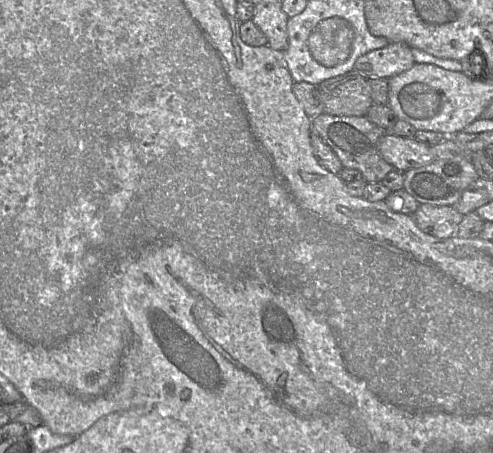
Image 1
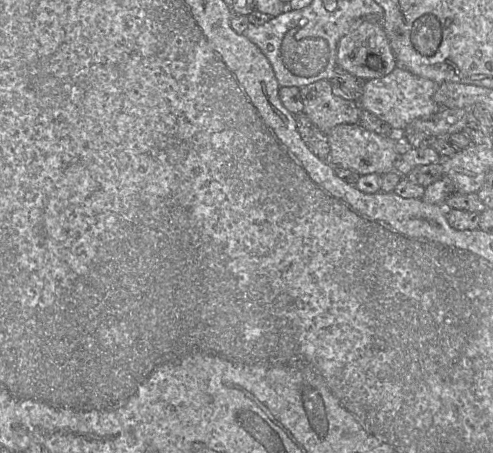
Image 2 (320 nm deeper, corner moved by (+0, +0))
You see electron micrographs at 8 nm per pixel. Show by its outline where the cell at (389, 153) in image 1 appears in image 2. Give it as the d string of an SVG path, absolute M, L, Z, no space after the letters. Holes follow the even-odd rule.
M340 124L327 135L330 153L329 163L333 167L342 167L359 175L384 175L394 171L394 162L398 157L393 136L382 136L376 132L364 129L359 124Z

